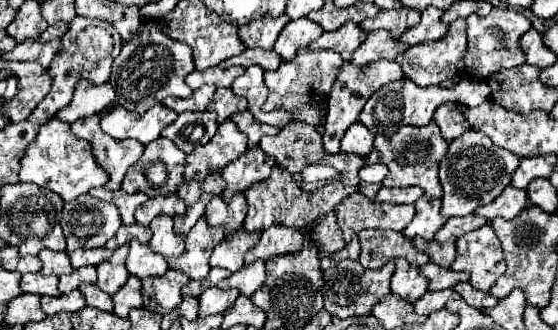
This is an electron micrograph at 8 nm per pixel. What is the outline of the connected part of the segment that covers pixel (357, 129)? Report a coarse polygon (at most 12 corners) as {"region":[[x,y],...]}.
{"region":[[361,122],[351,124],[341,138],[341,150],[367,156],[373,134]]}

